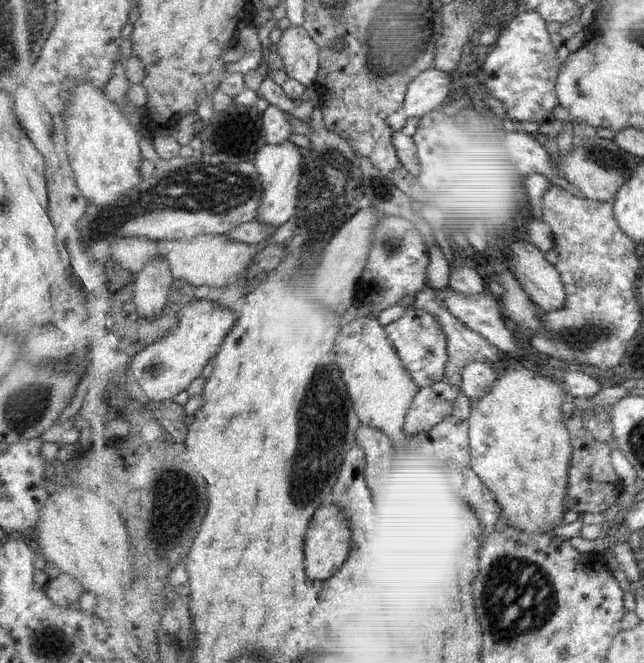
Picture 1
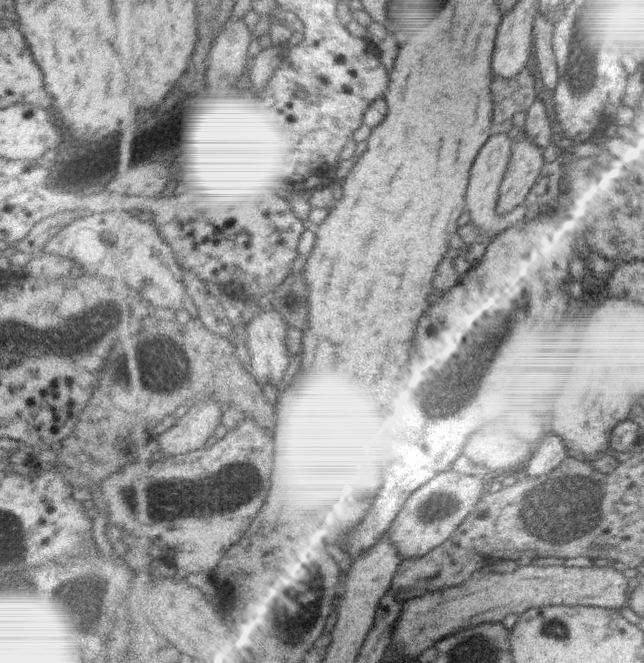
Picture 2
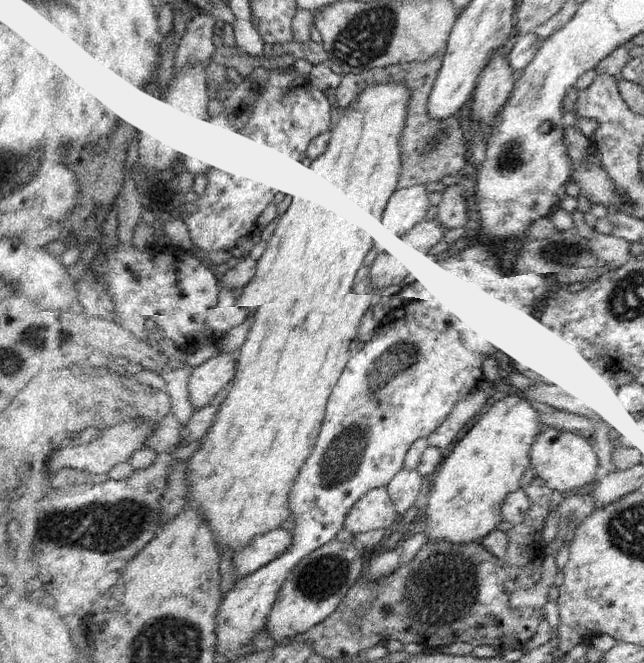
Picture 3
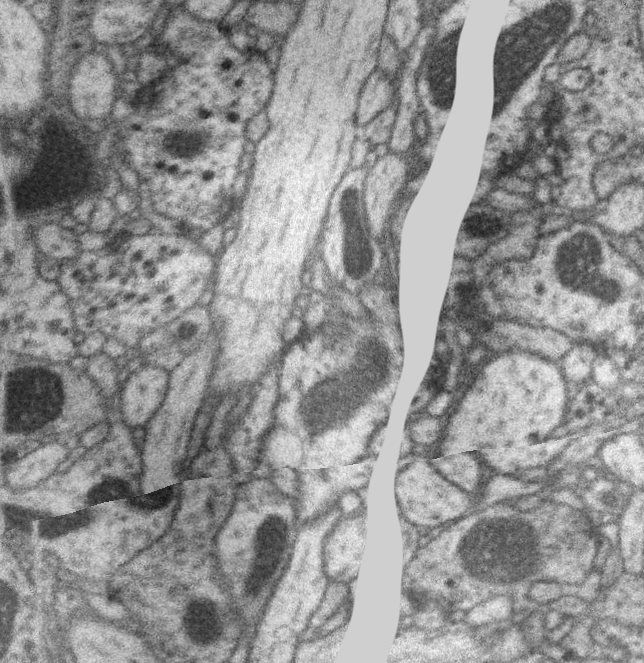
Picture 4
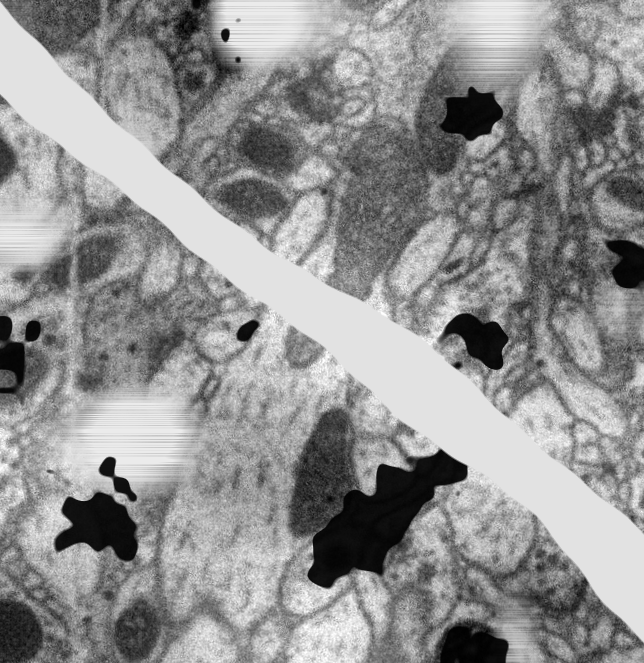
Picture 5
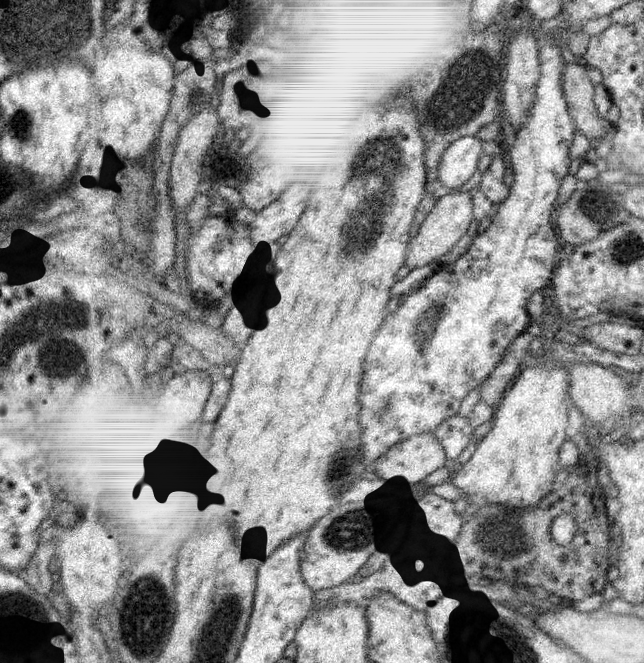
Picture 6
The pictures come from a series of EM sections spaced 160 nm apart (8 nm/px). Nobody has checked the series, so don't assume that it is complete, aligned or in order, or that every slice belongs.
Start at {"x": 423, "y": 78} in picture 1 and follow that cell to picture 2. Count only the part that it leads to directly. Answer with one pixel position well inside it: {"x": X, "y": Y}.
{"x": 492, "y": 164}

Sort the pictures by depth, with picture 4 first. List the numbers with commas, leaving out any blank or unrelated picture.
4, 2, 3, 6, 5, 1

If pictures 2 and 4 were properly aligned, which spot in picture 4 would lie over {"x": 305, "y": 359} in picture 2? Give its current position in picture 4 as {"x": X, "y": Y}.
{"x": 184, "y": 382}

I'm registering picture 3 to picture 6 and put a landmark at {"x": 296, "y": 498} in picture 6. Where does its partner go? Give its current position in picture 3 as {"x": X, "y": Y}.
{"x": 259, "y": 544}

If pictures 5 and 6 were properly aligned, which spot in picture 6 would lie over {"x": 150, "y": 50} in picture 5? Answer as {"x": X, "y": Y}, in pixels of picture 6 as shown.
{"x": 146, "y": 77}

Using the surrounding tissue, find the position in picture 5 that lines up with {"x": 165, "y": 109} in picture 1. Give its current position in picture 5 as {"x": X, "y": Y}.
{"x": 219, "y": 115}

